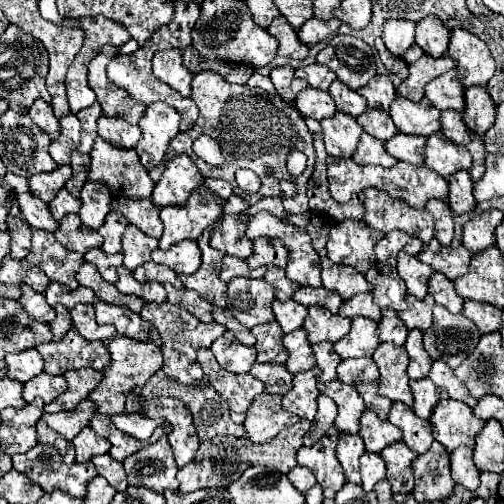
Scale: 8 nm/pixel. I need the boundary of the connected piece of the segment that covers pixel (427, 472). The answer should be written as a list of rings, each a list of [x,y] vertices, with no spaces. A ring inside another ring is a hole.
[[[437,441],[431,445],[427,453],[419,455],[413,461],[413,475],[415,475],[413,497],[419,503],[445,501],[455,487],[455,481],[449,471],[449,453]]]

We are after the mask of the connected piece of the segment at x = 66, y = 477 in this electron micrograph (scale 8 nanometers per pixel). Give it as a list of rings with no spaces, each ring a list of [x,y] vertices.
[[[35,445],[27,453],[13,455],[13,469],[25,473],[31,481],[41,485],[45,493],[61,489],[81,499],[87,493],[89,481],[99,475],[91,461],[65,465],[61,453],[53,445]]]

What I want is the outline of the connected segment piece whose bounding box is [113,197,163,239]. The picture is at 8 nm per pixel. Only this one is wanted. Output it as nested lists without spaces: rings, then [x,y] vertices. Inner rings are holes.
[[[119,197],[113,201],[113,209],[121,211],[129,223],[137,225],[143,233],[159,239],[163,233],[163,223],[159,219],[159,207],[151,199],[133,199],[133,197]]]

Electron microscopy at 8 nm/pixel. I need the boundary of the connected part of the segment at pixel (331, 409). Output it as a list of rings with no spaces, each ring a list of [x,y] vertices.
[[[321,395],[321,397],[317,399],[317,403],[319,403],[319,411],[317,411],[317,415],[315,415],[315,421],[311,423],[311,431],[309,431],[309,433],[305,435],[305,439],[303,439],[303,445],[305,445],[305,447],[315,445],[315,443],[333,427],[333,421],[335,421],[335,417],[337,417],[337,405],[335,405],[333,399]]]

